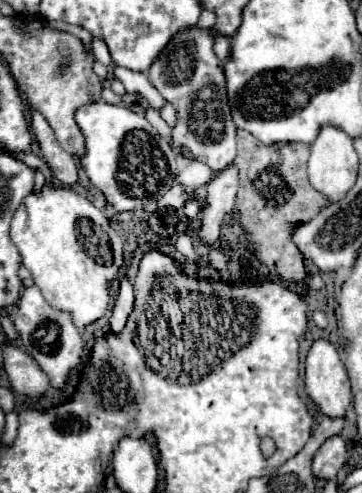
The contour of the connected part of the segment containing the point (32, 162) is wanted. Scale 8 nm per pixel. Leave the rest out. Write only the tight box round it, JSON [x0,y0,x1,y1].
[16,152,53,184]

